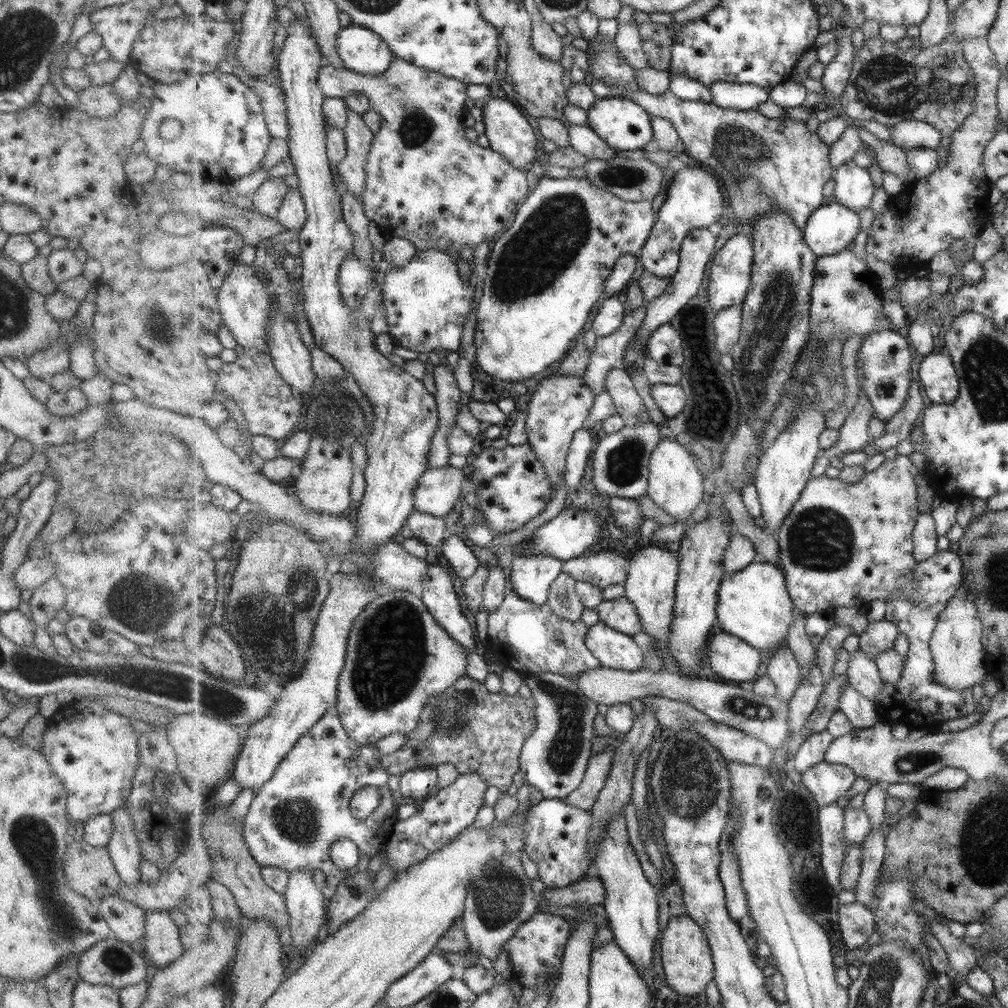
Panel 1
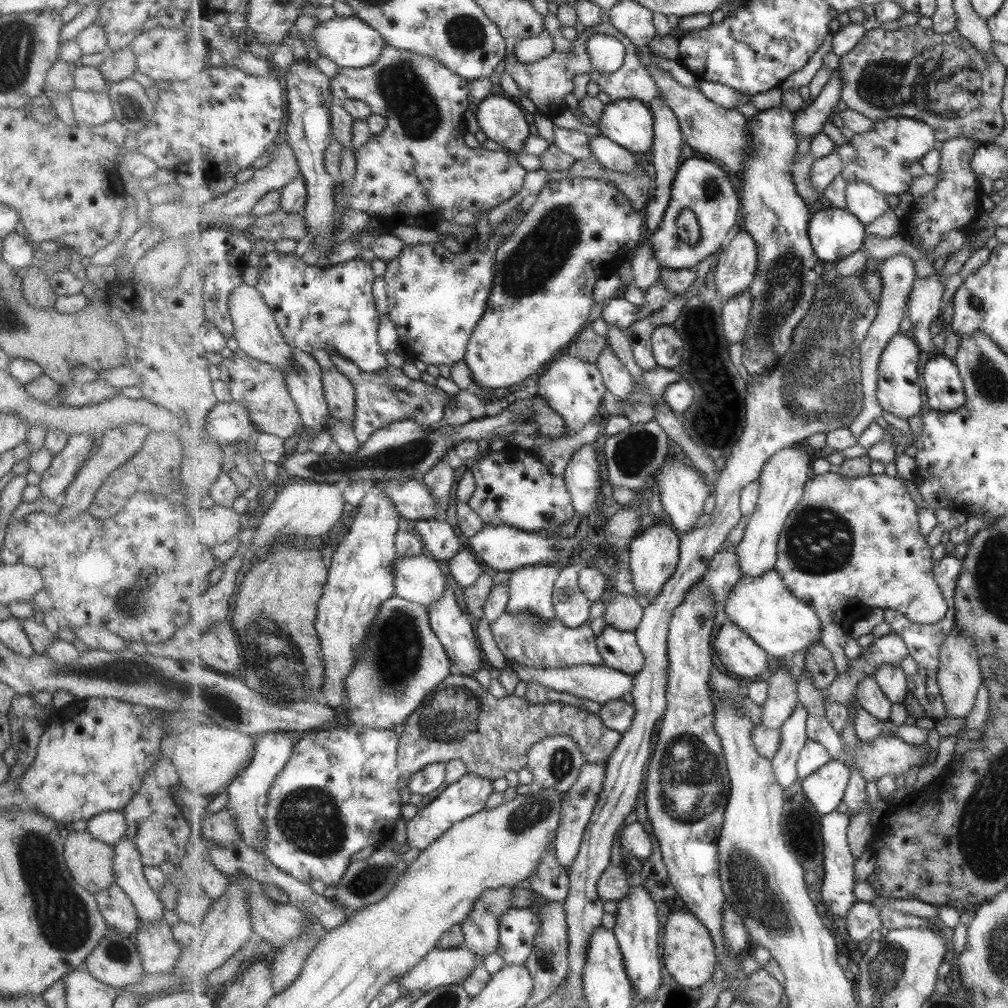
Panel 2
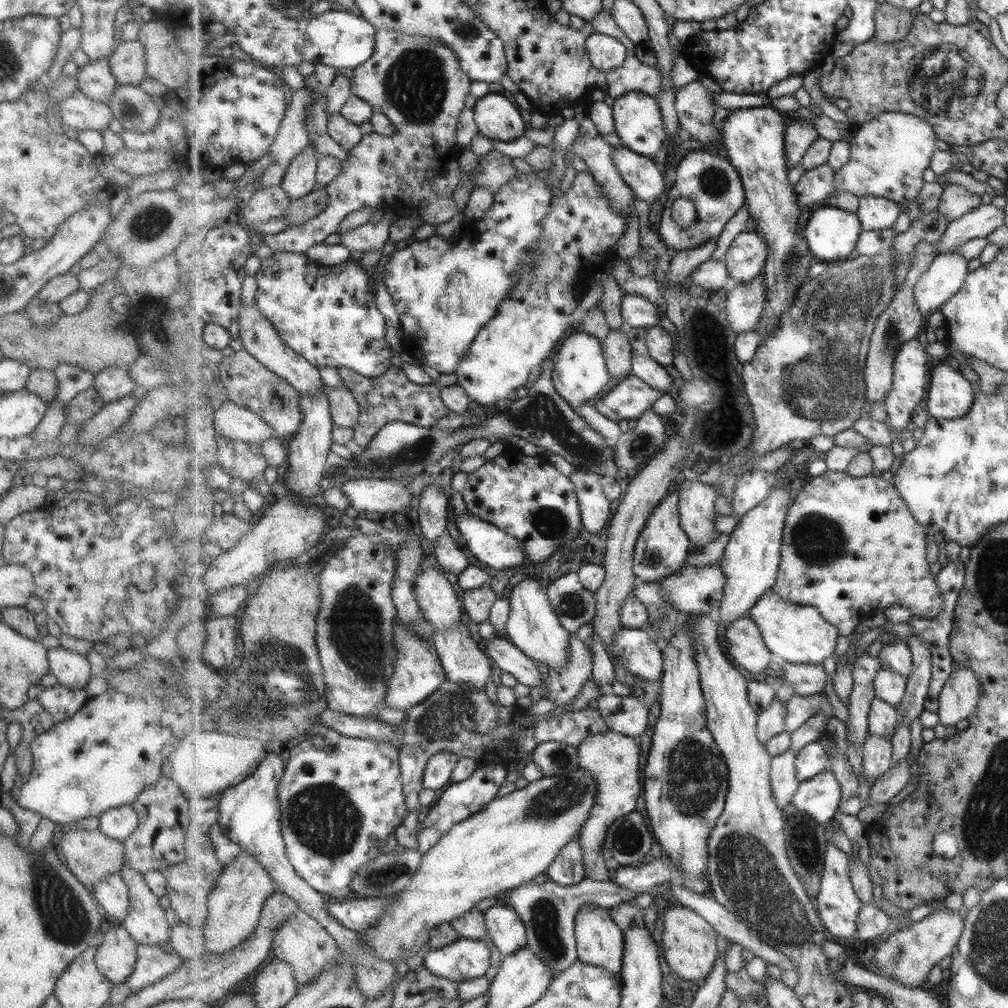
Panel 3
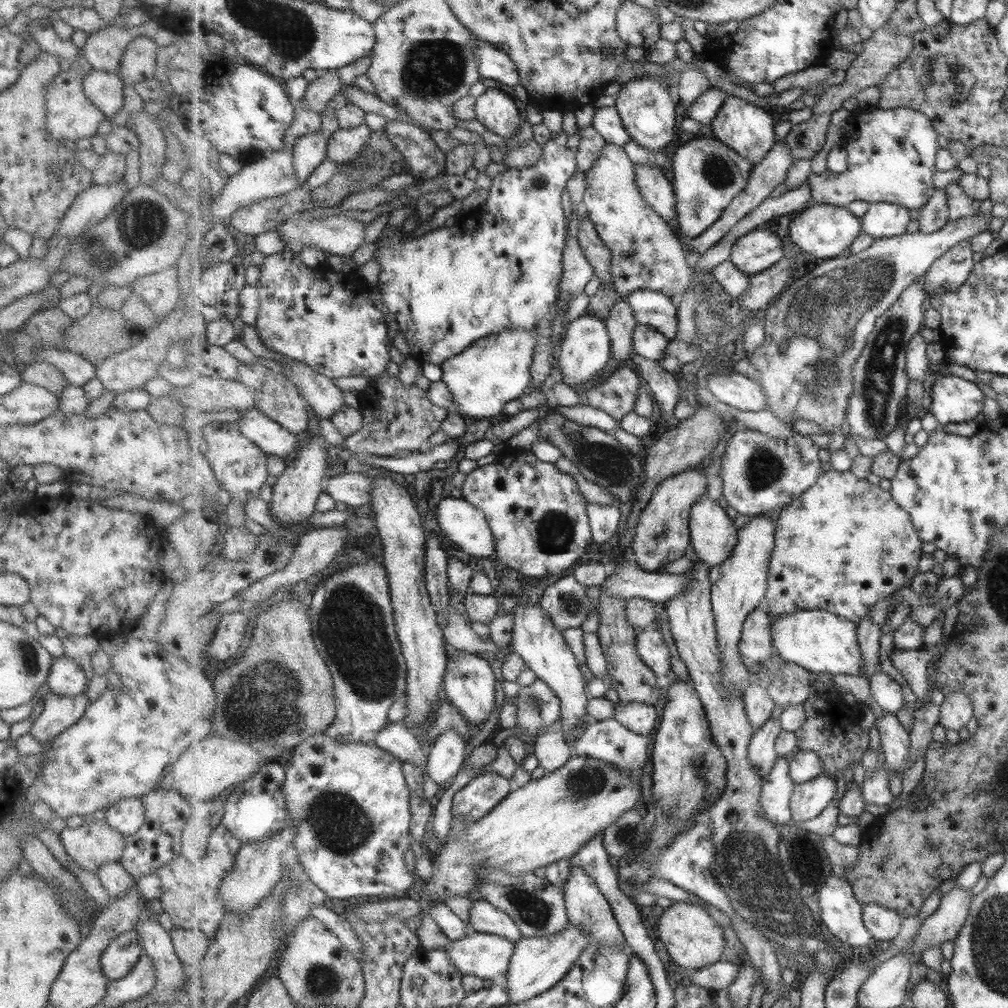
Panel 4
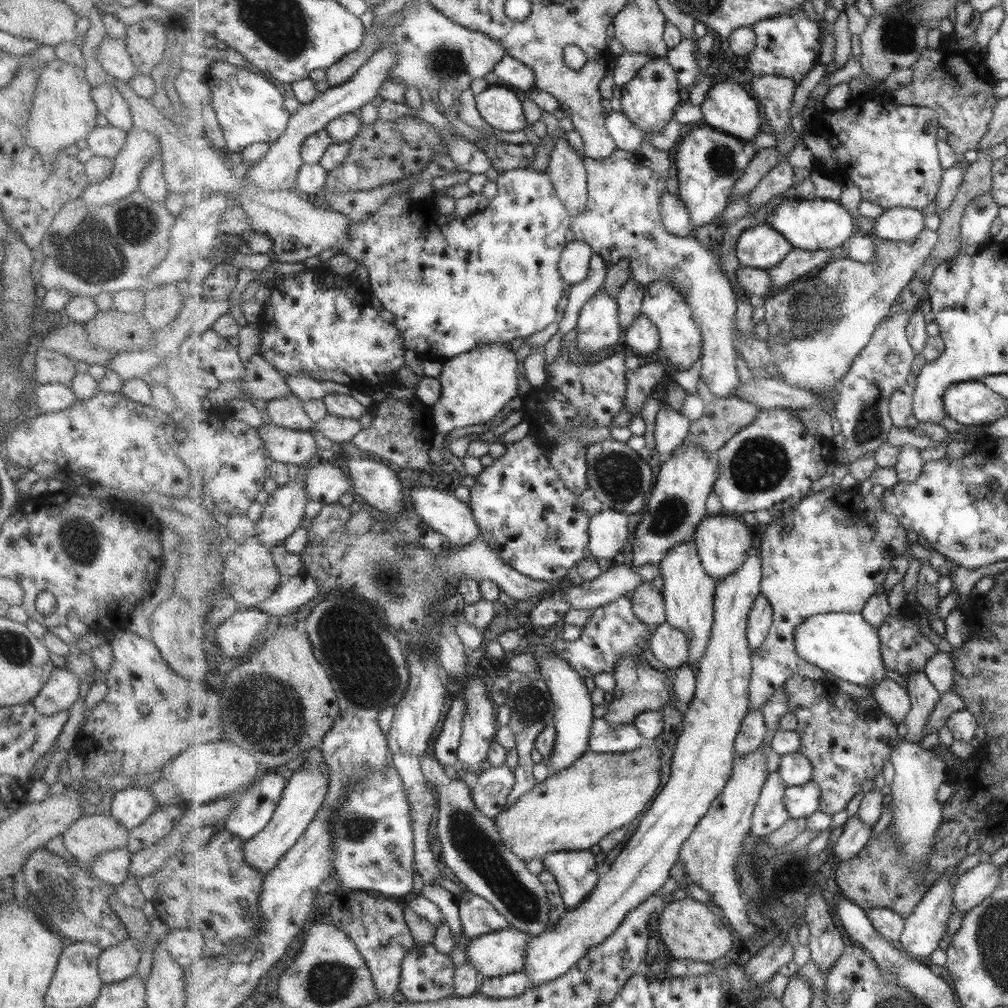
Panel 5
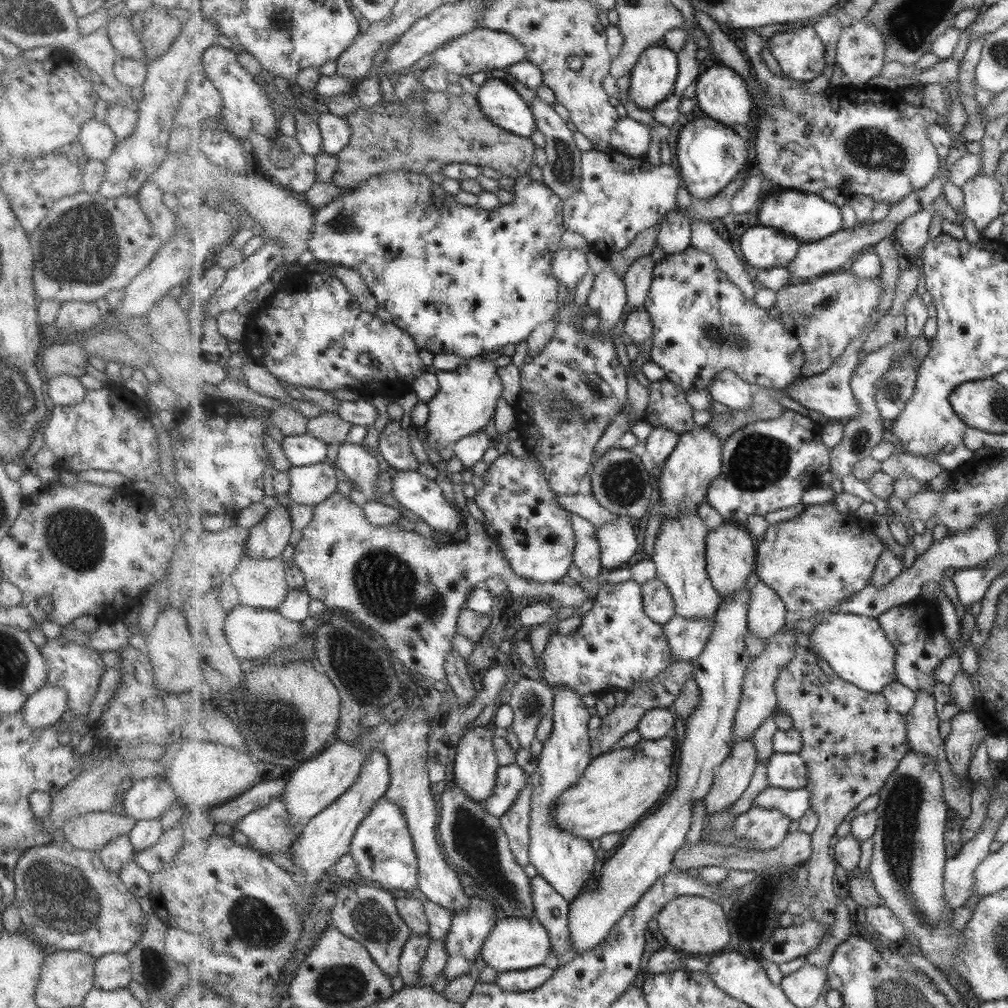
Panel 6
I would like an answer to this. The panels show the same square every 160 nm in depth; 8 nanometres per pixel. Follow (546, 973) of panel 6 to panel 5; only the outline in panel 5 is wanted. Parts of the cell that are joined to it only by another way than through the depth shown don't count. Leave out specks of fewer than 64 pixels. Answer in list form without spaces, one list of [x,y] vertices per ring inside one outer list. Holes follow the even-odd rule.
[[[519,971],[502,977],[486,977],[480,986],[480,992],[491,998],[517,998],[530,988],[528,974]]]

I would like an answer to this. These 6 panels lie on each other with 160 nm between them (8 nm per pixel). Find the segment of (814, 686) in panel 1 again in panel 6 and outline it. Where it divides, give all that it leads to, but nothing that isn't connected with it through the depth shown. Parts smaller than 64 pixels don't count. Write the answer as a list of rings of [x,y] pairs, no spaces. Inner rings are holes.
[[[752,805],[746,813],[739,815],[733,832],[739,838],[753,840],[761,851],[771,850],[785,840],[791,821],[783,811]]]

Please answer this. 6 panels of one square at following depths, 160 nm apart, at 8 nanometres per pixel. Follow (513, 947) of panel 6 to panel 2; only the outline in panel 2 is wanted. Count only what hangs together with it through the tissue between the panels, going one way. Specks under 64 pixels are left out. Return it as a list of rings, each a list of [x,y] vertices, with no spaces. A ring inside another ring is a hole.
[[[468,946],[459,948],[435,948],[413,970],[400,977],[400,985],[404,994],[424,995],[440,986],[463,984],[477,967],[475,954]]]

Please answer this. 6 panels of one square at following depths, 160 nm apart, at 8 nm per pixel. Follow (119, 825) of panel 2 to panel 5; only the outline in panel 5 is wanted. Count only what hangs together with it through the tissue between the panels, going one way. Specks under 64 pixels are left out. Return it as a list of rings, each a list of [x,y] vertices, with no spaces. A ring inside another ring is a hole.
[[[145,786],[117,787],[111,796],[110,815],[128,831],[139,827],[158,805]]]

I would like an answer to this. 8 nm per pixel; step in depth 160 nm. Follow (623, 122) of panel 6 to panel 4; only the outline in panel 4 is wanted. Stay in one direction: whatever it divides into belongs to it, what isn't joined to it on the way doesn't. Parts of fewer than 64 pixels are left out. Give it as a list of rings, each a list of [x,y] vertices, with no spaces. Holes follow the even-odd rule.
[[[616,106],[596,109],[591,125],[599,131],[607,143],[623,146],[623,144],[631,142],[629,132],[627,132]]]

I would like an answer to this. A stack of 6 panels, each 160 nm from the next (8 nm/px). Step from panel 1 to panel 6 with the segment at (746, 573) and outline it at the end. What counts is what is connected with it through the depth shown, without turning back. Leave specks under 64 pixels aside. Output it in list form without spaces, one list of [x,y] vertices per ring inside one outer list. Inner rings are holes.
[[[831,614],[815,626],[809,641],[807,648],[811,653],[820,656],[839,677],[855,683],[861,690],[879,694],[887,685],[897,681],[897,651],[878,619],[859,614]]]

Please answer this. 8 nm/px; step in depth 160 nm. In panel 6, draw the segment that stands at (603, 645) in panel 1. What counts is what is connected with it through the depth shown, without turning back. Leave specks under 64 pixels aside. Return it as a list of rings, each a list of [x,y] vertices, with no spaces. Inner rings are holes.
[[[675,615],[665,625],[665,636],[675,661],[694,661],[705,652],[705,646],[715,628],[715,618],[685,619],[681,615]]]

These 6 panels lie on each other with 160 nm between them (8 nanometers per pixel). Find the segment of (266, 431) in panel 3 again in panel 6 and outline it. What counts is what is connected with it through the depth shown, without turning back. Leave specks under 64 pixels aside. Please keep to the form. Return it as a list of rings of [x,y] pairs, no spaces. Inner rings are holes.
[[[311,432],[284,437],[281,441],[284,456],[291,467],[325,463],[329,452],[327,445]]]

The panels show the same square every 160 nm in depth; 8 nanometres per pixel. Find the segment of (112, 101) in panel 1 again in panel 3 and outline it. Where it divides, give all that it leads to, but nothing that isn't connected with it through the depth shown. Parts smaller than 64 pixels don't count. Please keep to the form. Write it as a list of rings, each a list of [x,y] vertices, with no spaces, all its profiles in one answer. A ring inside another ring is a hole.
[[[74,87],[59,103],[59,116],[67,128],[76,132],[82,130],[101,132],[108,128],[109,122],[113,119],[106,104],[91,100]]]

